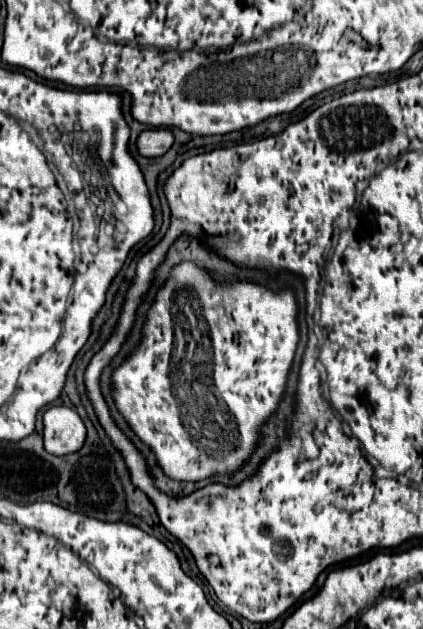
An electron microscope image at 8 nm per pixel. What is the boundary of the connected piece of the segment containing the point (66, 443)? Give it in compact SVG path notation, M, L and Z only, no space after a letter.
M50 407L44 413L44 447L52 455L76 453L86 441L86 427L70 407Z

